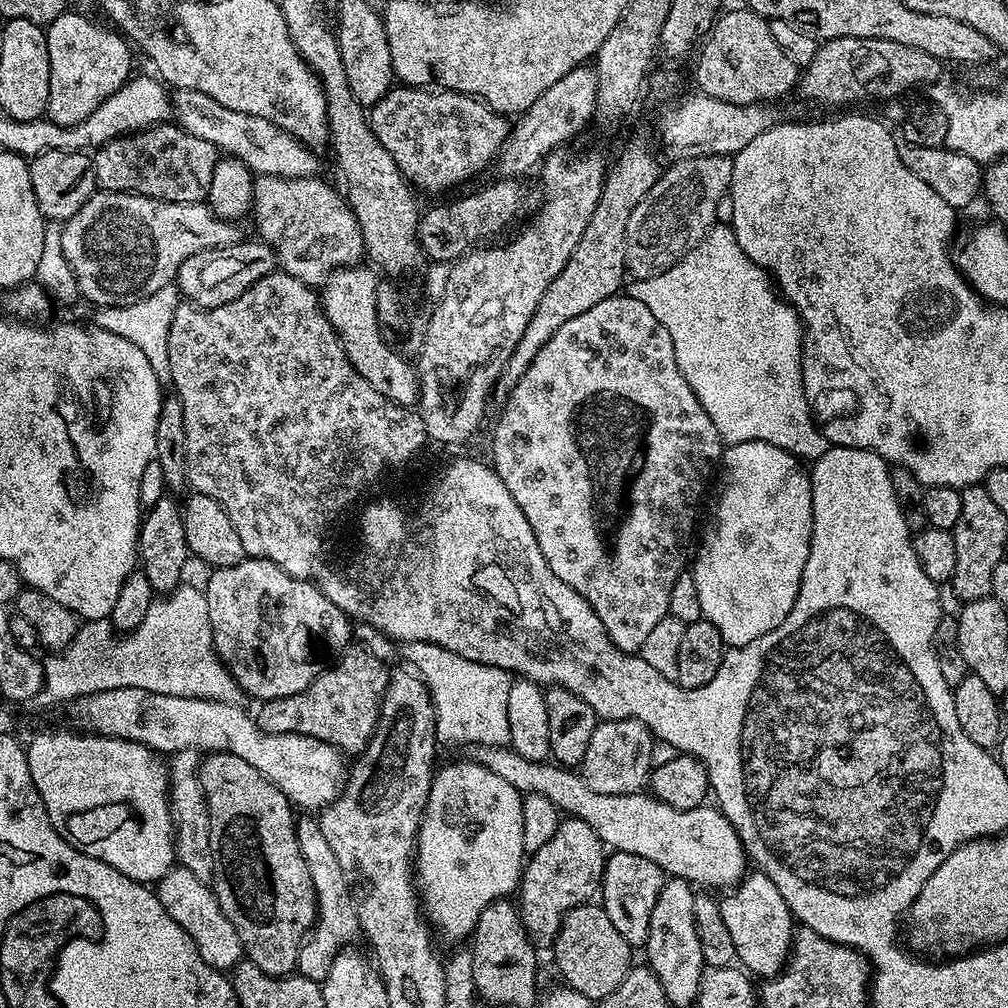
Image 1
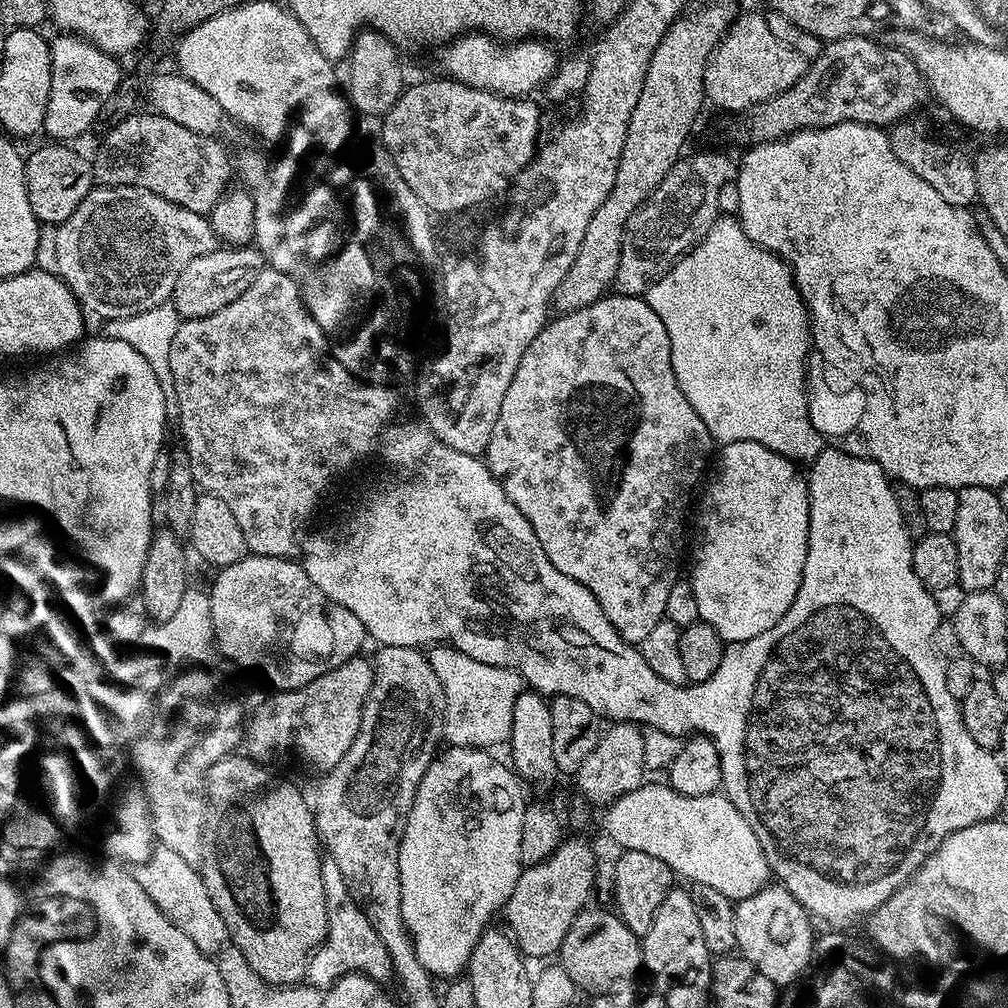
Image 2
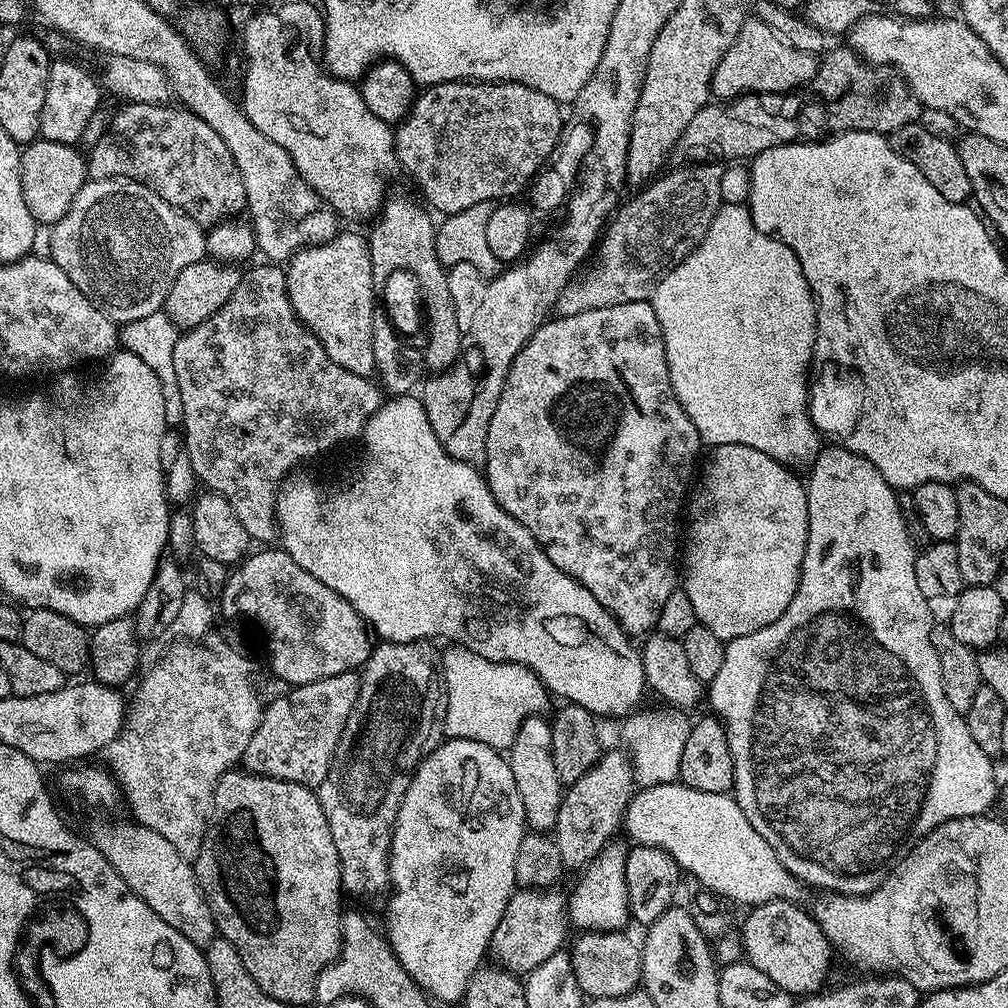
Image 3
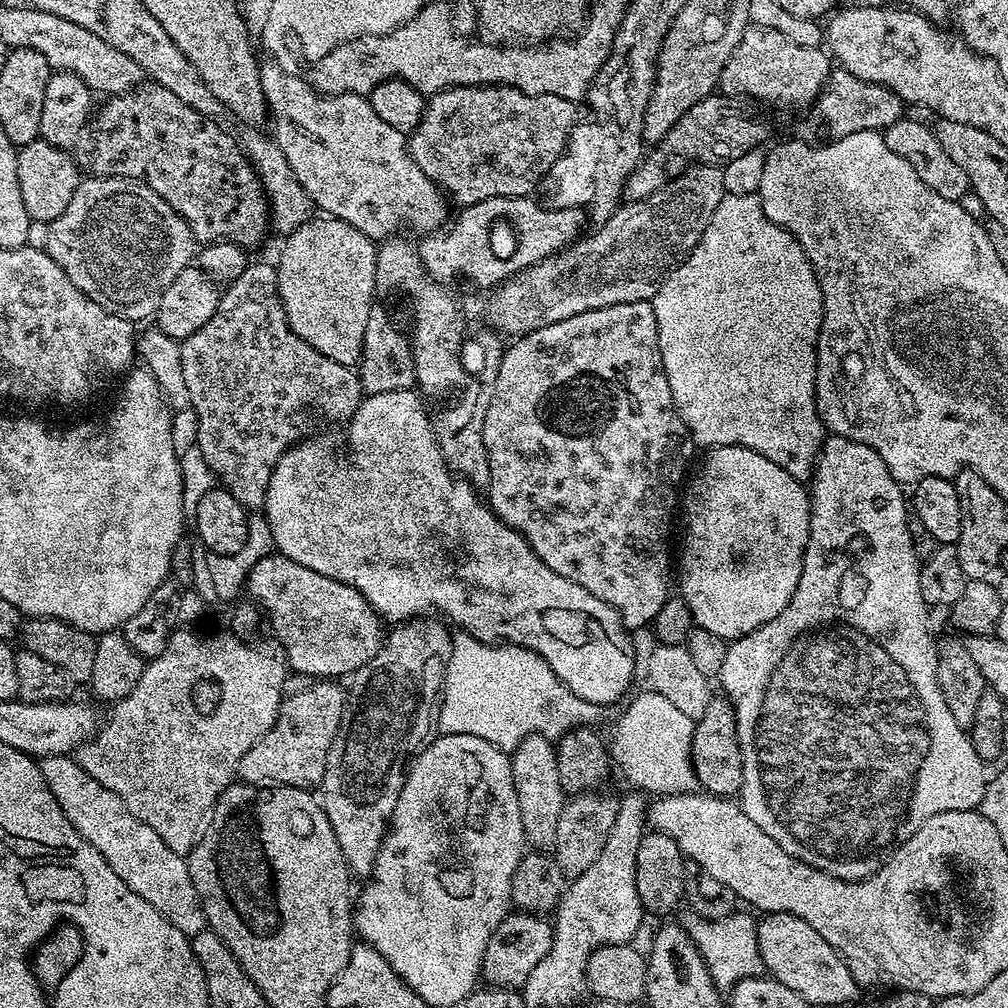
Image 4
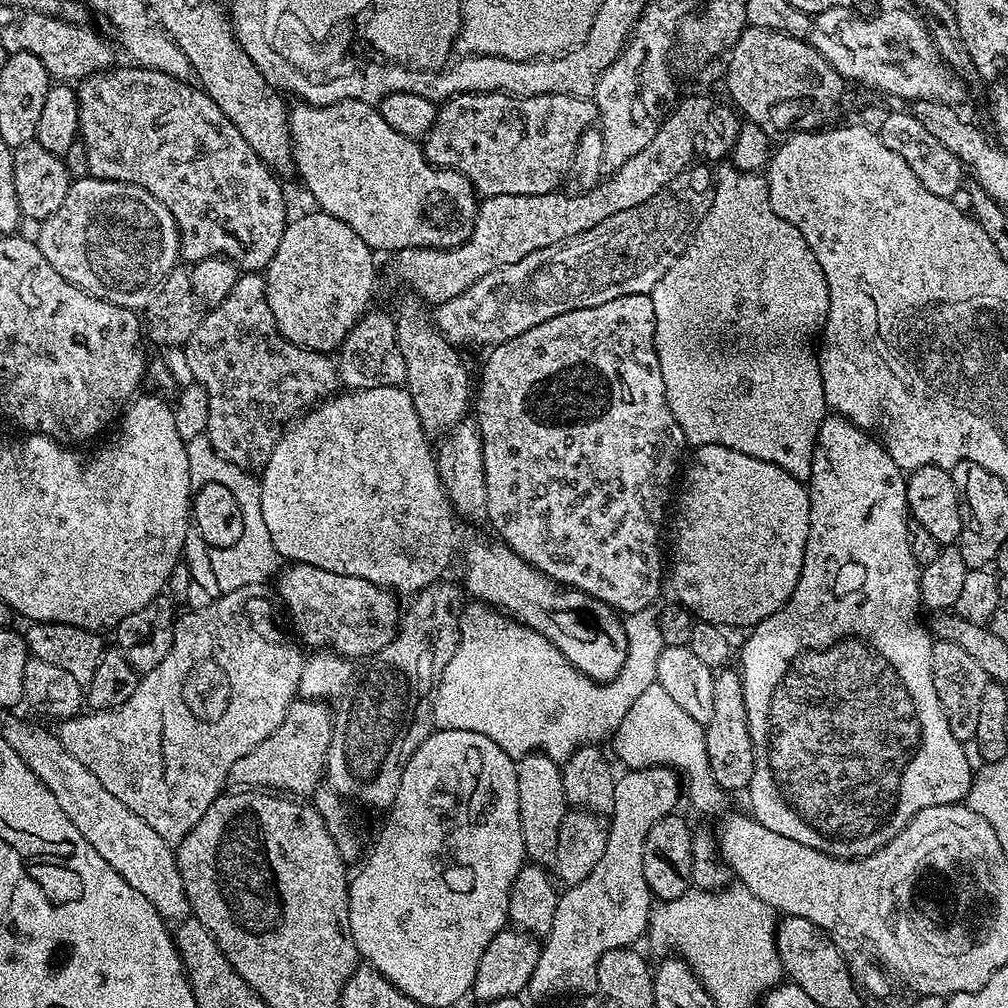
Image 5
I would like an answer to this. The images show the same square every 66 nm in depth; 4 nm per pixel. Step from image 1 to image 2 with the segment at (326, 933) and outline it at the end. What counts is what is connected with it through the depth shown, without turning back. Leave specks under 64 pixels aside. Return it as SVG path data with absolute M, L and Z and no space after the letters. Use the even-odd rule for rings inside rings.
M327 858L321 859L322 884L326 886L326 906L328 907L328 933L323 944L319 944L308 959L307 983L311 987L327 990L335 980L358 972L361 976L369 976L374 981L392 980L392 959L386 954L386 946L382 938L378 938L378 930L370 926L370 918L362 914L362 910L354 902L350 890L346 886L346 878L342 878L342 870L338 870L338 862Z

